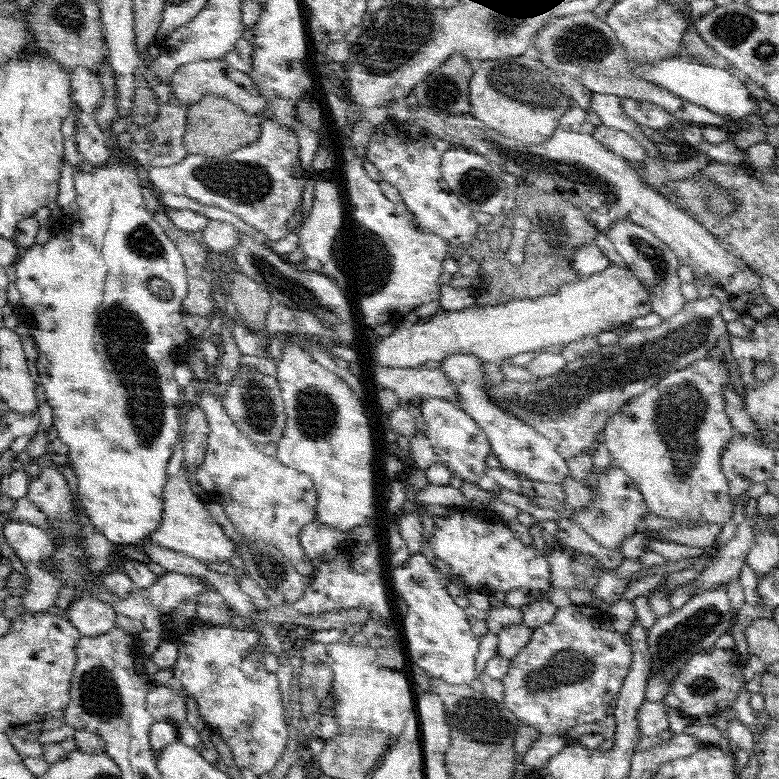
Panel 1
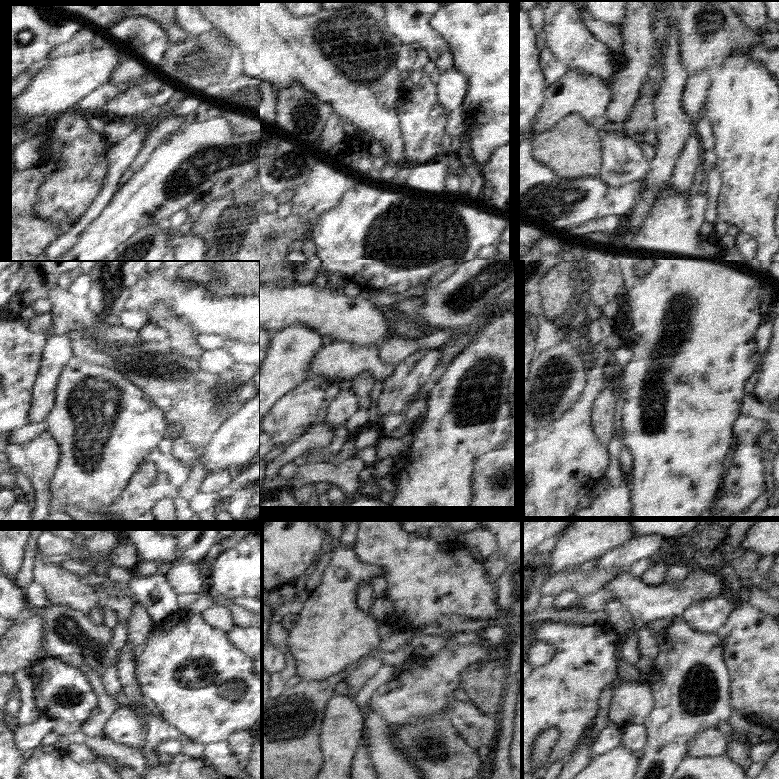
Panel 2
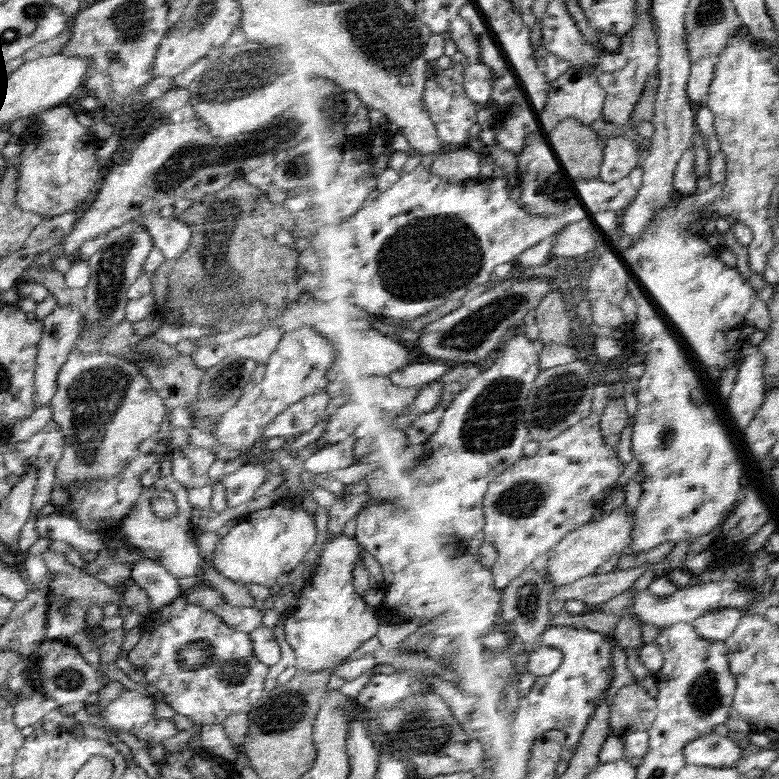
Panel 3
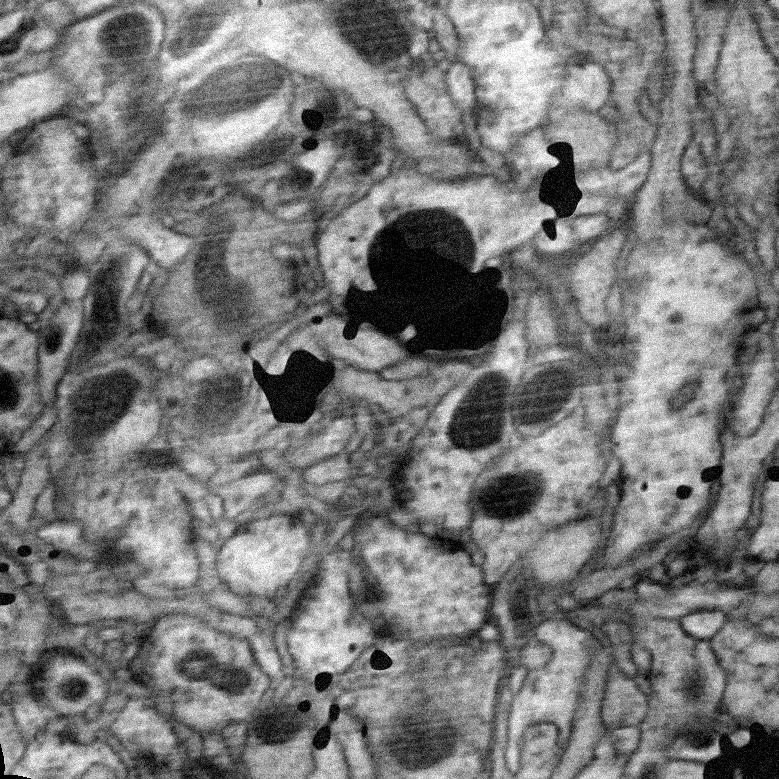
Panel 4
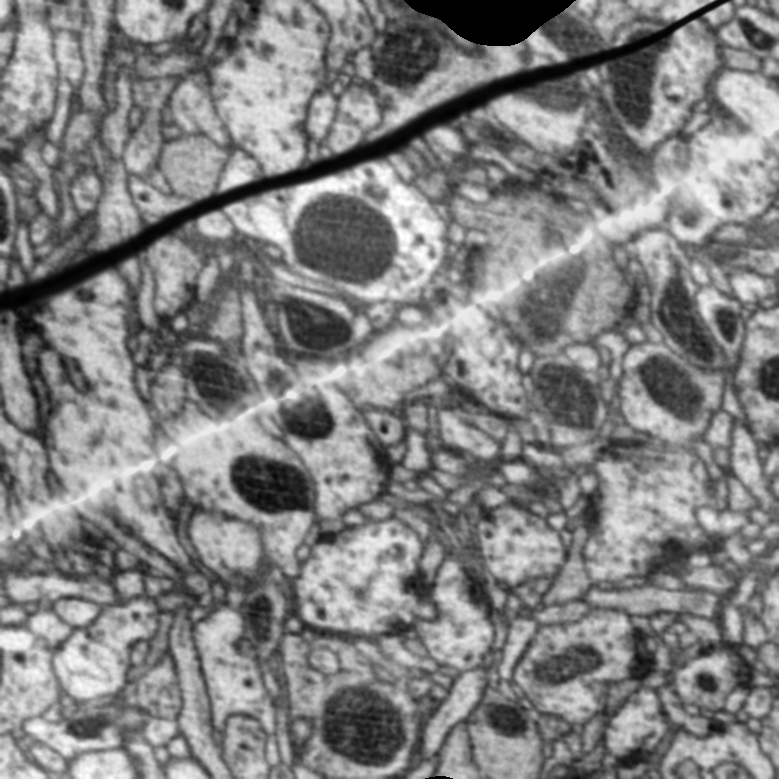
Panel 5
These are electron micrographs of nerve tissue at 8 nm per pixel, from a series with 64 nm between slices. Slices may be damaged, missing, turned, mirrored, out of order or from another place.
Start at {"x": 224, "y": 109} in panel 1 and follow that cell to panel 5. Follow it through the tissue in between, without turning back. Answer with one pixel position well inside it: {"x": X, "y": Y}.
{"x": 193, "y": 165}

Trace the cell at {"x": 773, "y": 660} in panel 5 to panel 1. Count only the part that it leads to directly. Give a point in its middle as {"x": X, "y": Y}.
{"x": 778, "y": 697}

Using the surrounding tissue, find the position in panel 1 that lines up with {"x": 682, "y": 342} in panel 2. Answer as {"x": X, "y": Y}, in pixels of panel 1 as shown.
{"x": 118, "y": 360}

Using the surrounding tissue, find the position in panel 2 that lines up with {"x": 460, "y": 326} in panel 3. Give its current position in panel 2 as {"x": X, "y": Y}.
{"x": 450, "y": 295}

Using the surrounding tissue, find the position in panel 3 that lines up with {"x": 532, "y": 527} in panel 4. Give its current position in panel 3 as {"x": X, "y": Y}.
{"x": 545, "y": 530}

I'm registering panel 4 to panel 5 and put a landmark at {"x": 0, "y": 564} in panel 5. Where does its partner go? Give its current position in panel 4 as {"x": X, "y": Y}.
{"x": 778, "y": 581}

